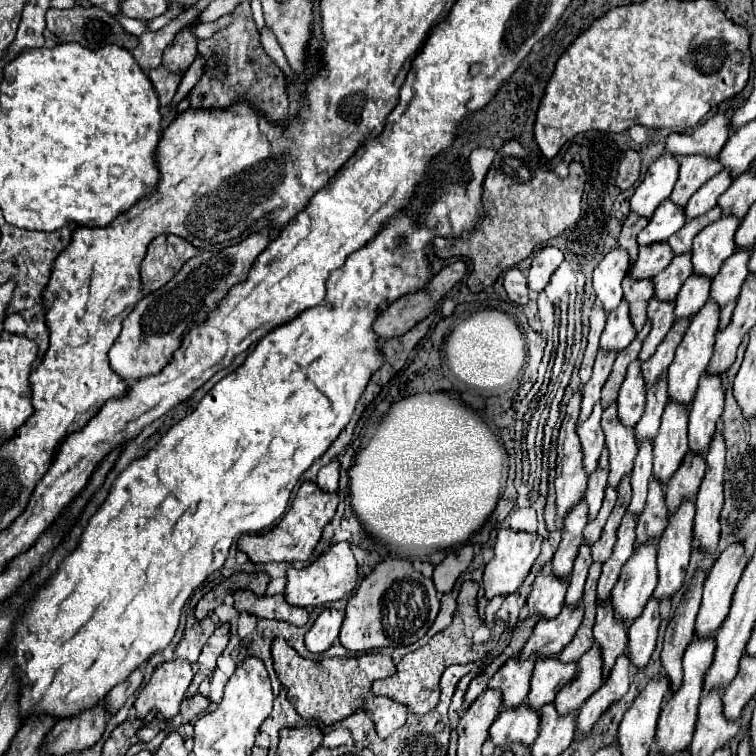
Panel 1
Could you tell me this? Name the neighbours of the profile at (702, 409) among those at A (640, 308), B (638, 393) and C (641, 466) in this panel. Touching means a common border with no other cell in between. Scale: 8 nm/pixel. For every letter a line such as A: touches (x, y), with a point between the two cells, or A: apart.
A: apart
B: apart
C: apart

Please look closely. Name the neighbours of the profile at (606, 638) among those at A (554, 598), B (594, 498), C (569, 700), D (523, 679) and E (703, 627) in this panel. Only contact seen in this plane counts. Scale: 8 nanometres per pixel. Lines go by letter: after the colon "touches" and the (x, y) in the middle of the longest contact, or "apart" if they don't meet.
A: apart
B: apart
C: touches (602, 660)
D: apart
E: apart

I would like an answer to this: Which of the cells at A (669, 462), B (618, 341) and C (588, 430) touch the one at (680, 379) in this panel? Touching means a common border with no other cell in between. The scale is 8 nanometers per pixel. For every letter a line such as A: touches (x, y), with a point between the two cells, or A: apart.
A: touches (679, 403)
B: apart
C: apart

